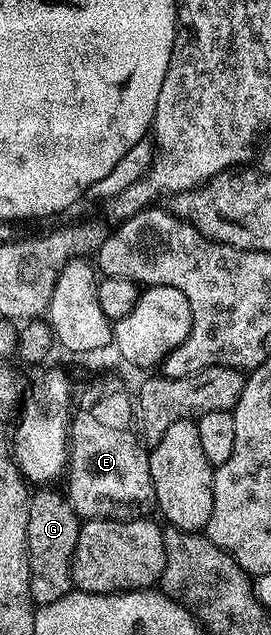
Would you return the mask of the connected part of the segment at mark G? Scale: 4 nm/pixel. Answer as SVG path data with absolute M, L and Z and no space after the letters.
M42 486L30 498L28 510L28 562L30 563L30 589L35 605L41 606L64 598L74 588L72 558L80 517L65 495L53 492L53 487Z

